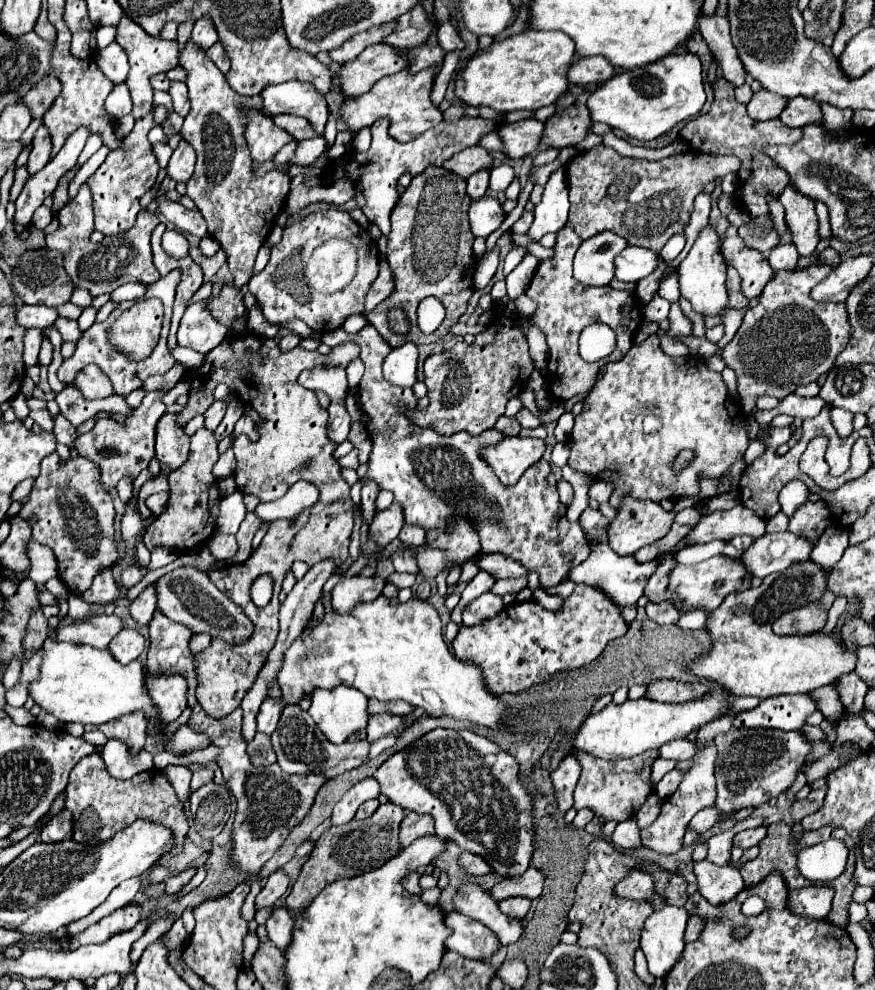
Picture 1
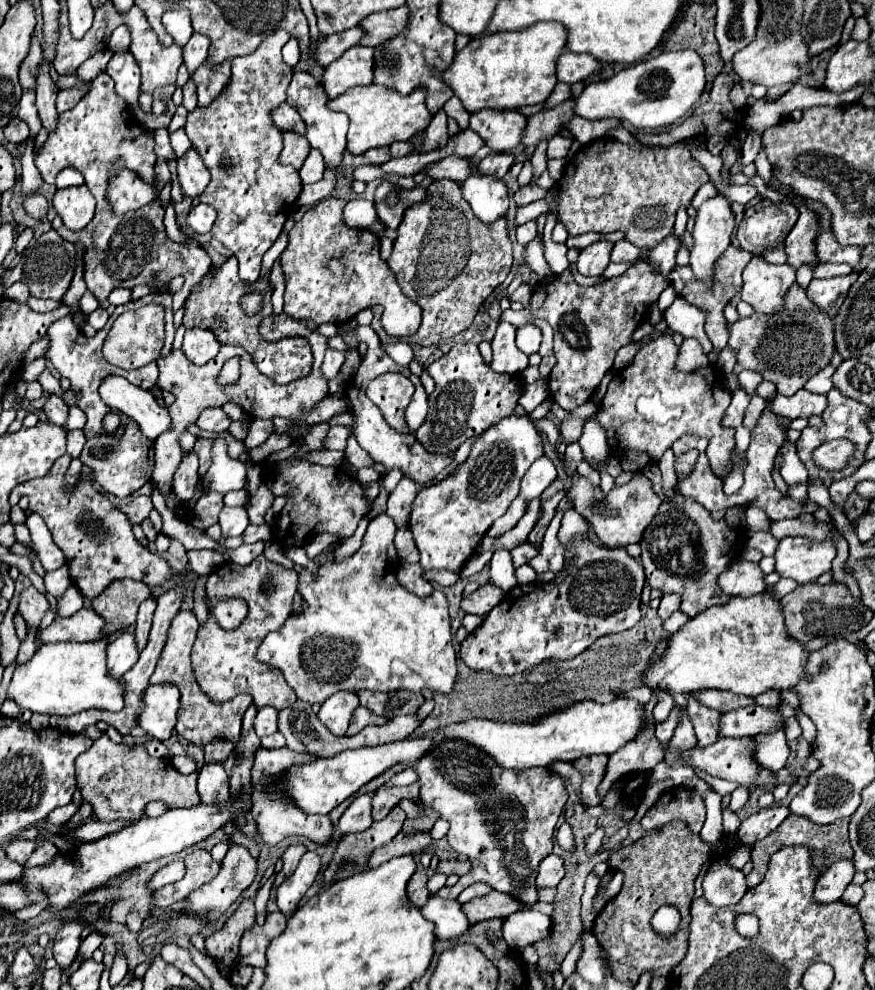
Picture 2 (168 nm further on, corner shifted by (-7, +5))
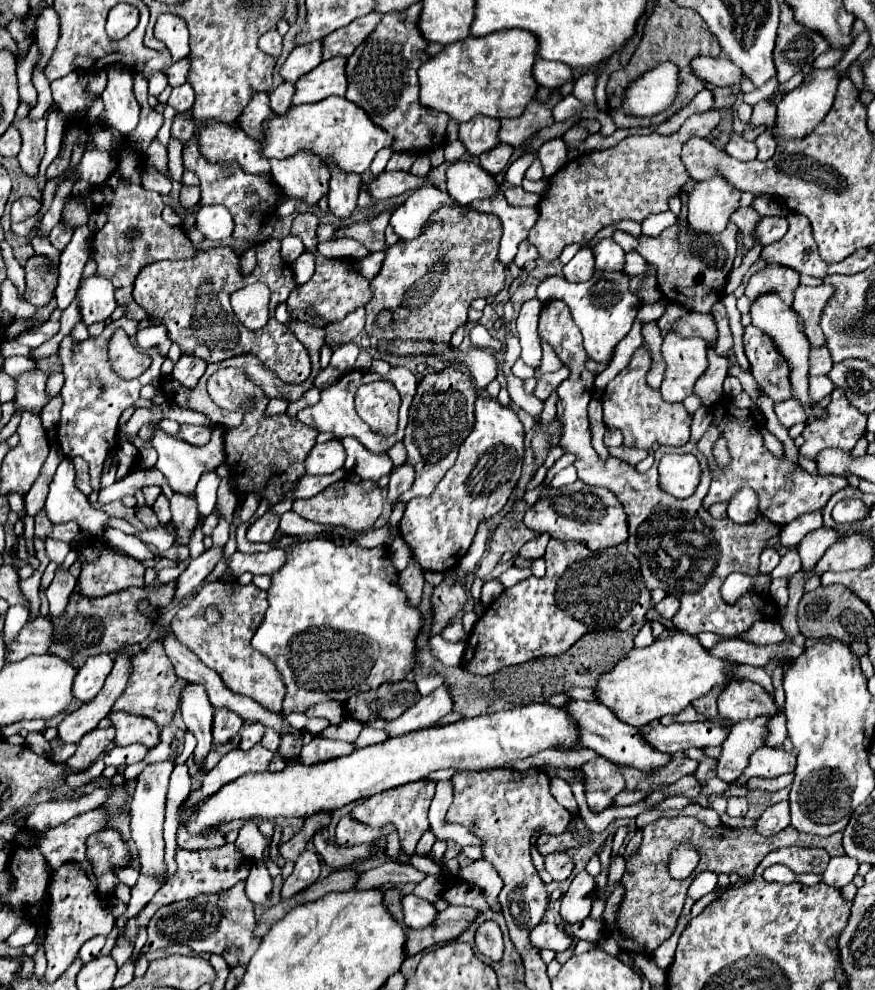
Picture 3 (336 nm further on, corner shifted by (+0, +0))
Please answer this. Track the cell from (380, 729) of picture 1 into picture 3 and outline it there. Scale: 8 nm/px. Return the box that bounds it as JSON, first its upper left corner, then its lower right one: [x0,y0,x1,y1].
[322,718,364,742]

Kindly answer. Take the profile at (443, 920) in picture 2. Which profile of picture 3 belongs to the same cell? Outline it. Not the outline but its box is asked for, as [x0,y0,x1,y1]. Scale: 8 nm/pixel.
[402,894,436,928]

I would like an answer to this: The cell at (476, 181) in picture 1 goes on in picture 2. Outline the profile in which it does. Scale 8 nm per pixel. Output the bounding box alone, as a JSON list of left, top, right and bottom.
[477,153,515,179]

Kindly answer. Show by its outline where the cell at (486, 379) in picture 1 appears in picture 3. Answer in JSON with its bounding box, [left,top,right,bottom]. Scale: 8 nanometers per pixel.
[394,366,478,504]

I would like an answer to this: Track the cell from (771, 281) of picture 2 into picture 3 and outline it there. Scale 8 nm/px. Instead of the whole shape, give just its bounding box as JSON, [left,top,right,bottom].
[752,294,826,418]

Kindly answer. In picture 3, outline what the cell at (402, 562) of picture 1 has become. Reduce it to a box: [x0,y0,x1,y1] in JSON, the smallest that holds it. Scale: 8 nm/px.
[390,536,412,572]

